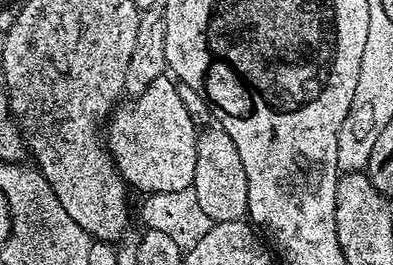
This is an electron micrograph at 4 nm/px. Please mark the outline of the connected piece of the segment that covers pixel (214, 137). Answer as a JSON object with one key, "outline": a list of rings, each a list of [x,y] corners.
{"outline":[[[205,127],[197,135],[195,157],[195,179],[192,186],[199,207],[215,223],[219,221],[240,221],[249,212],[247,193],[247,171],[243,171],[243,159],[235,151],[235,139],[220,127]]]}

